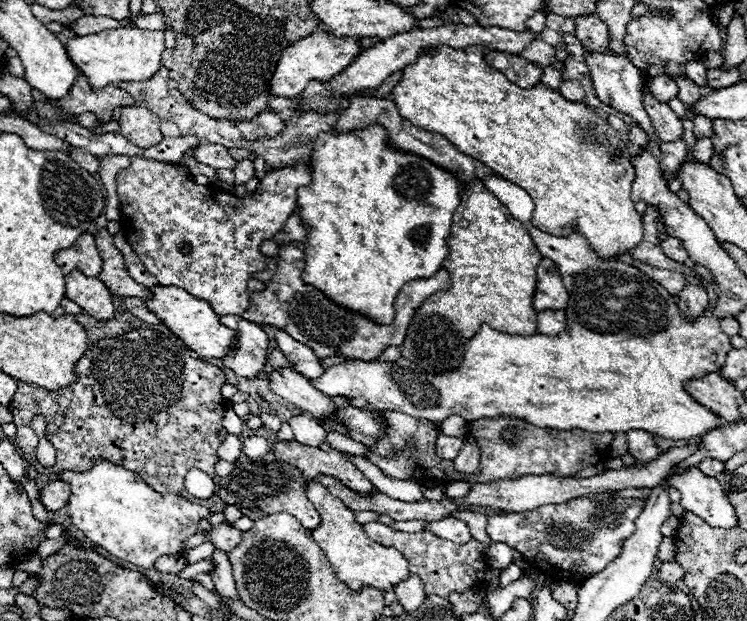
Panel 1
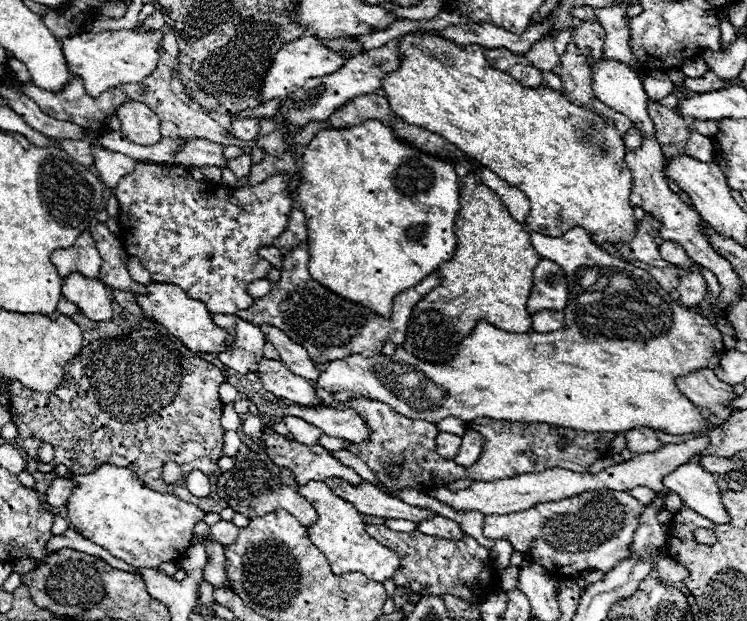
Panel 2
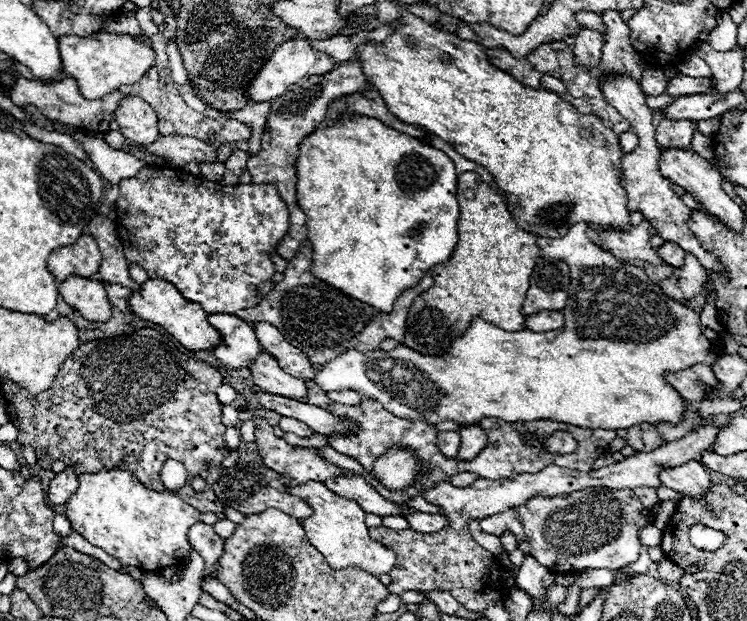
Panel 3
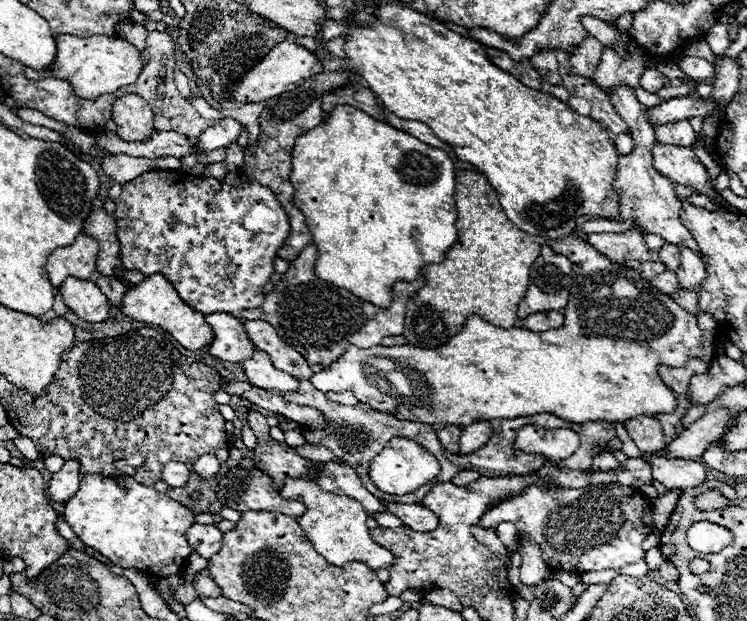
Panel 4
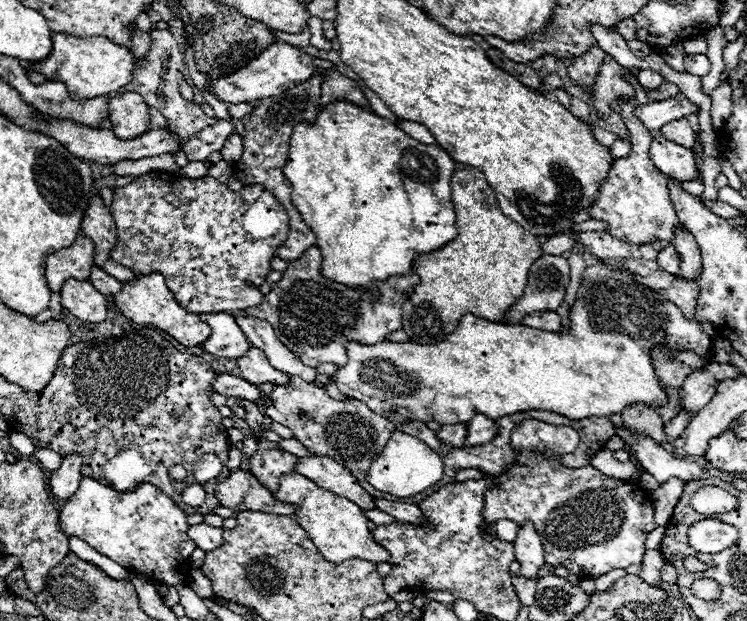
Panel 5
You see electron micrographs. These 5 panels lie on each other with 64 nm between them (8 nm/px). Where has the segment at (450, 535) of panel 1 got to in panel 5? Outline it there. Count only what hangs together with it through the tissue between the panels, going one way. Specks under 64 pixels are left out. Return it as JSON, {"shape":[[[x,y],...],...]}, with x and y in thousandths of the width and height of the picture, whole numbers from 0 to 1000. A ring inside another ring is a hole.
{"shape":[[[503,802],[503,818],[522,828],[530,834],[535,844],[554,844],[554,847],[568,847],[568,828],[557,812],[538,812],[538,808],[519,808],[514,802]]]}

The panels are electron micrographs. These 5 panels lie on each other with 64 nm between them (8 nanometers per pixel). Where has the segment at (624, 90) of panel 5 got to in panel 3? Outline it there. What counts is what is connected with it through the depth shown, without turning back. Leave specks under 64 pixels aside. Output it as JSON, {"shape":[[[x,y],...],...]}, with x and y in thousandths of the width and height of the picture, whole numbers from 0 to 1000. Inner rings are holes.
{"shape":[[[809,19],[803,23],[803,29],[809,32],[811,55],[809,55],[809,77],[806,77],[806,97],[801,103],[801,116],[841,119],[849,129],[857,129],[865,106],[843,71],[841,39],[833,32],[830,19]]]}

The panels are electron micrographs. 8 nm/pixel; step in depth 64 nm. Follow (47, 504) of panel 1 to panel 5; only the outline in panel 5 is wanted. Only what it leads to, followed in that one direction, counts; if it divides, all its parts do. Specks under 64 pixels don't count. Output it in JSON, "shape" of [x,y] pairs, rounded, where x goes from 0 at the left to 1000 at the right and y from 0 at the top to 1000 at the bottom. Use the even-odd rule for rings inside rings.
{"shape":[[[86,734],[83,738],[83,750],[78,757],[70,760],[67,767],[67,792],[75,799],[75,802],[94,802],[102,789],[104,789],[104,779],[110,773],[110,738],[107,734]]]}

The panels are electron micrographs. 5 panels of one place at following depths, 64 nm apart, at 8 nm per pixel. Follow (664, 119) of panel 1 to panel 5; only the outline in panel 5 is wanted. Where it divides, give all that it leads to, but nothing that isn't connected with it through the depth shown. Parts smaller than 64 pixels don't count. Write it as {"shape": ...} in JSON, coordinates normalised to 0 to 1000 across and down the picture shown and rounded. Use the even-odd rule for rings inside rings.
{"shape":[[[910,190],[910,193],[892,200],[889,206],[884,206],[884,216],[889,216],[892,225],[900,225],[902,232],[910,232],[916,238],[926,238],[932,229],[932,216],[918,190]]]}

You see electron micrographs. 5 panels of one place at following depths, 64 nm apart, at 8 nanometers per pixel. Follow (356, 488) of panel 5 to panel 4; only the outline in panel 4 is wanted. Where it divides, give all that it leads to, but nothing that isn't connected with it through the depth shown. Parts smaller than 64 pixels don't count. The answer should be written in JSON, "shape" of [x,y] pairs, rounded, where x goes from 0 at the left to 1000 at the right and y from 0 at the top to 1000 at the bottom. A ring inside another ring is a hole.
{"shape":[[[450,744],[431,747],[431,767],[426,770],[426,779],[439,792],[450,792],[455,799],[479,805],[495,828],[517,824],[517,812],[487,786],[482,767],[477,767],[477,760],[469,750],[458,750]]]}

